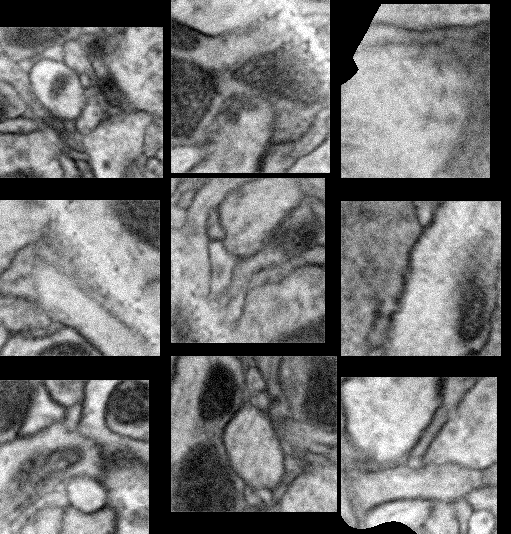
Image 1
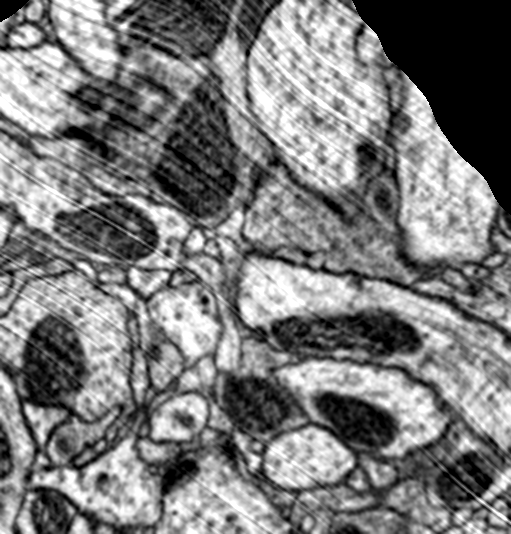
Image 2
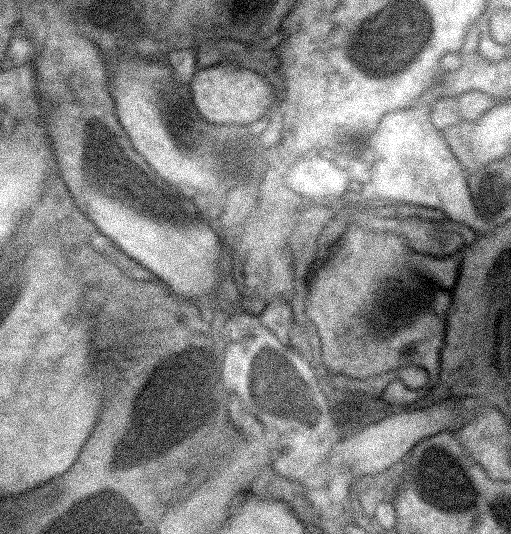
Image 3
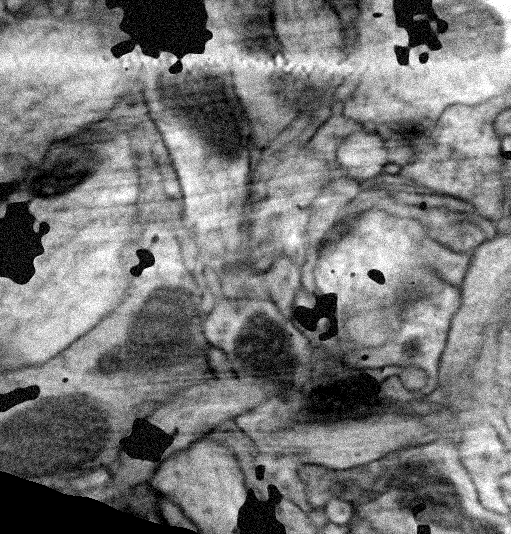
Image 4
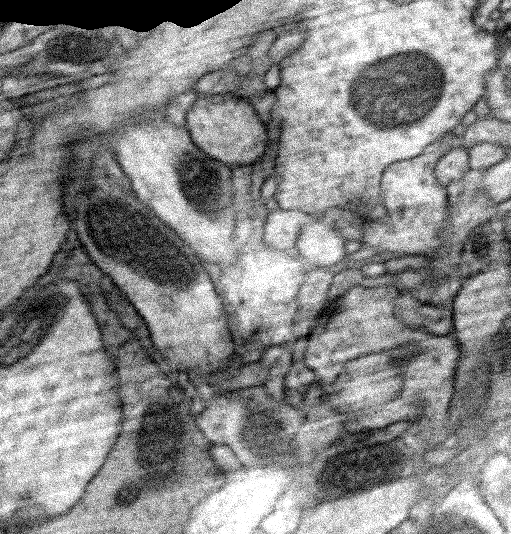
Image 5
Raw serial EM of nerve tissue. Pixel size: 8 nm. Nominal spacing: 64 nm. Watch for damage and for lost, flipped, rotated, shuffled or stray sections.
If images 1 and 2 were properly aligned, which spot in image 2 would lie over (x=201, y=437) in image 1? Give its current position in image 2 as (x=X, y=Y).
(x=311, y=400)

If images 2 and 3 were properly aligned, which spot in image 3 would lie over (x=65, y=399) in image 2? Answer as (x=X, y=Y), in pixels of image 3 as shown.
(x=414, y=267)

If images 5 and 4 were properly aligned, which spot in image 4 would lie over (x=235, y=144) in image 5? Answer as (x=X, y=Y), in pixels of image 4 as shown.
(x=311, y=44)

